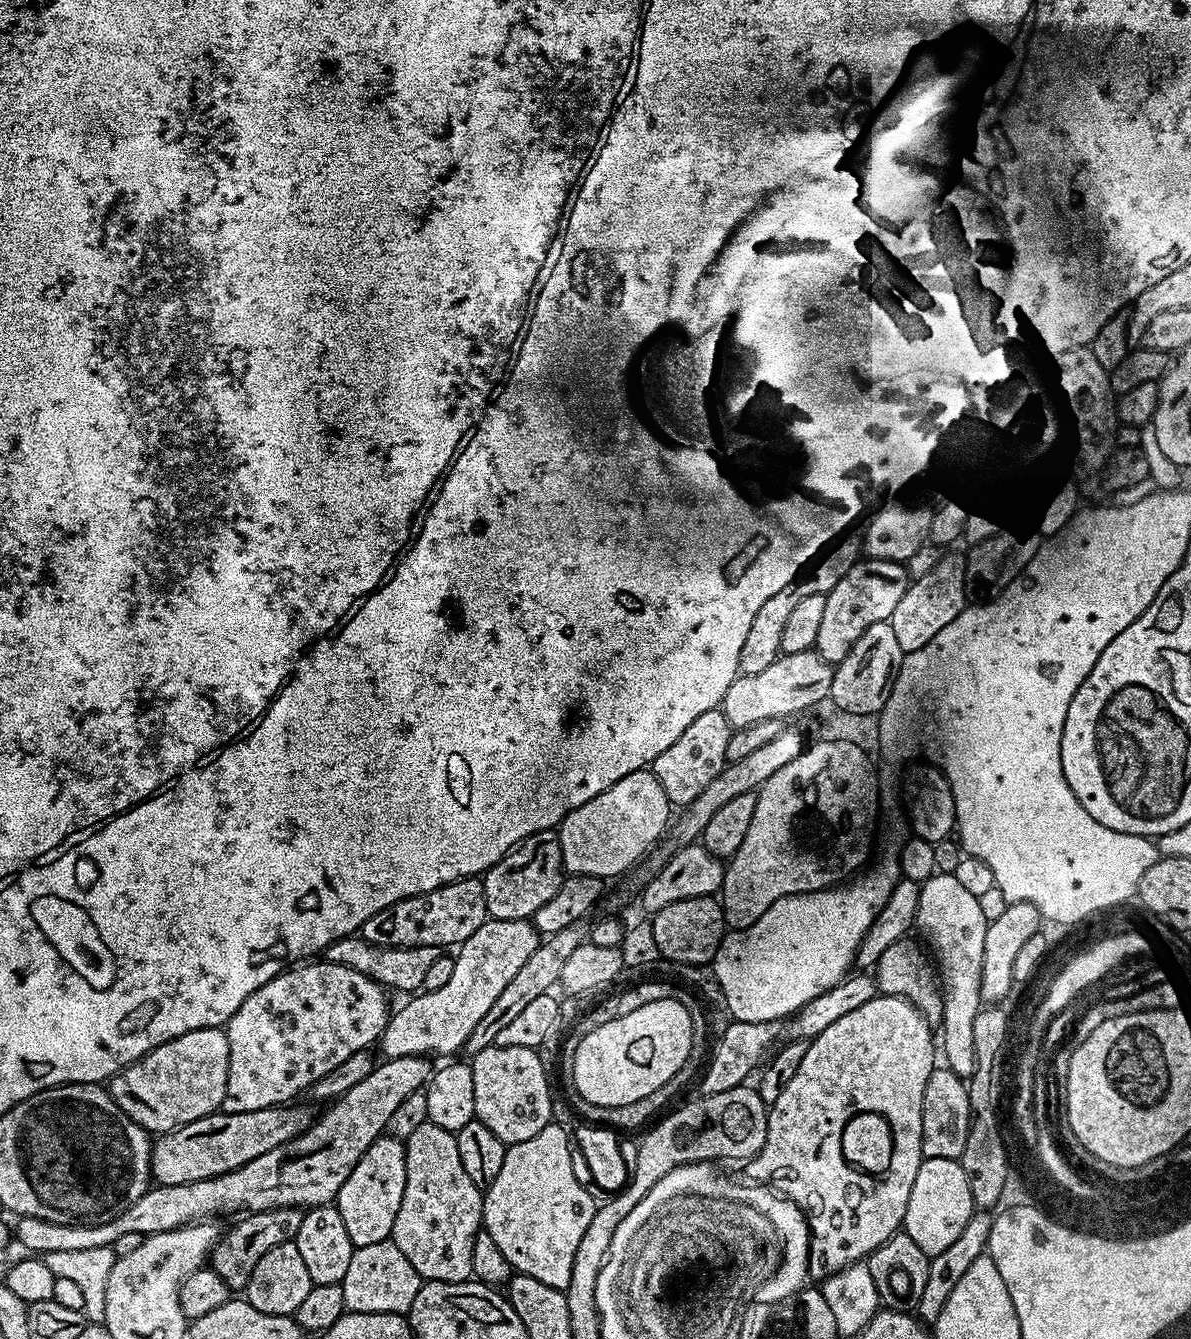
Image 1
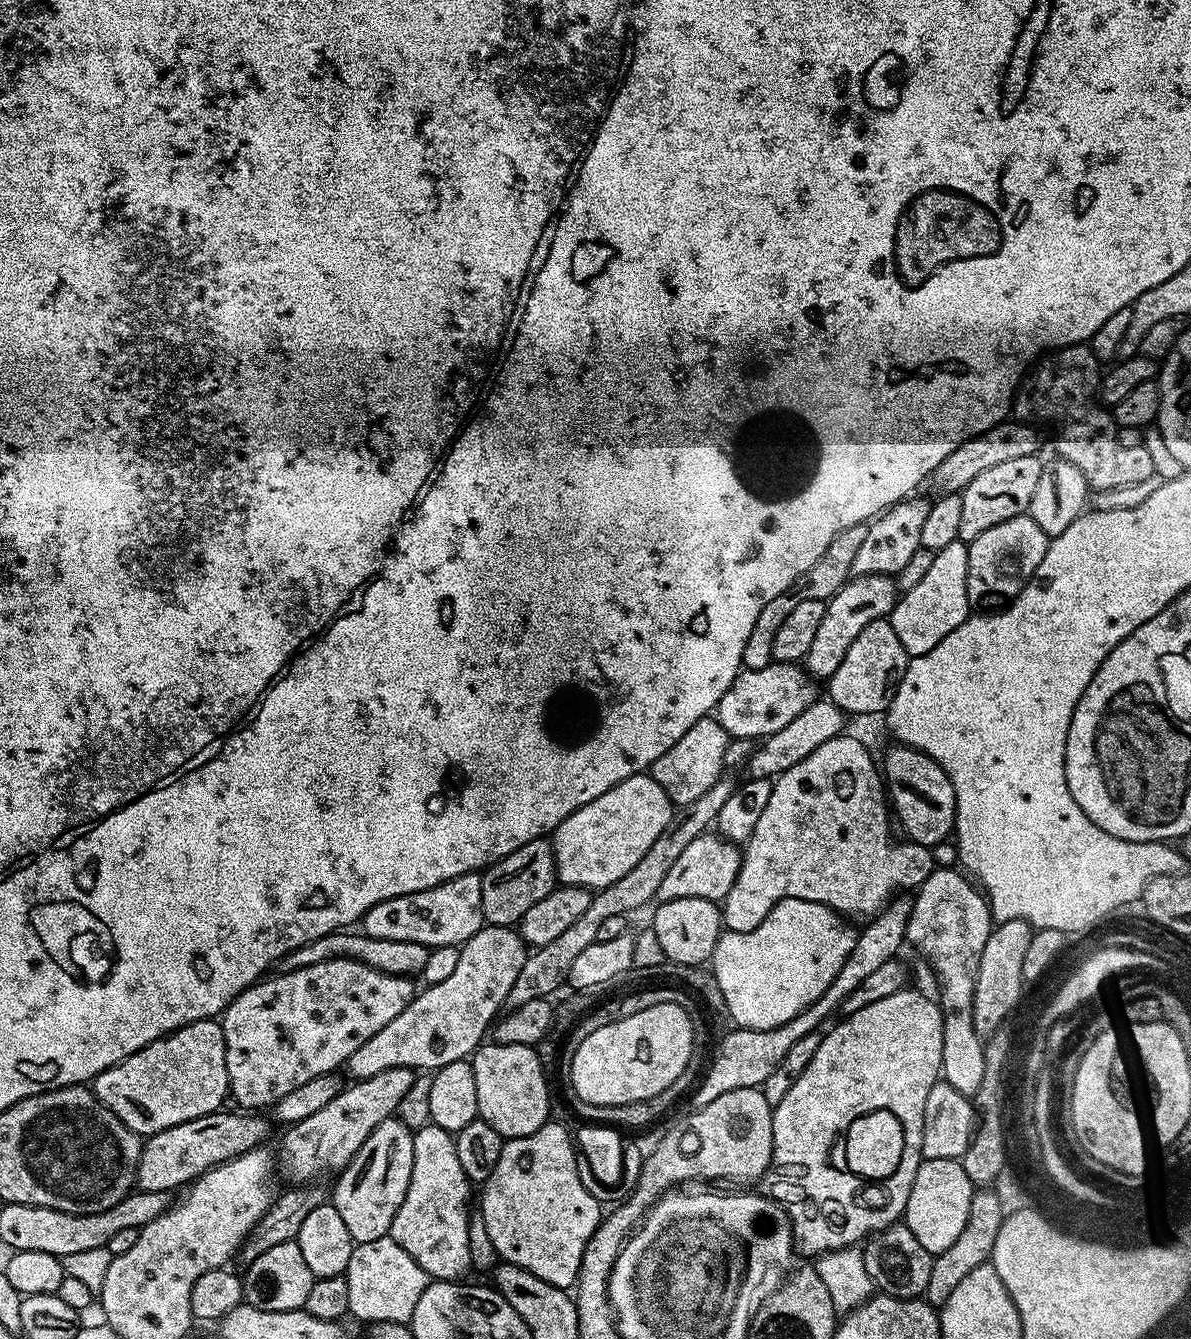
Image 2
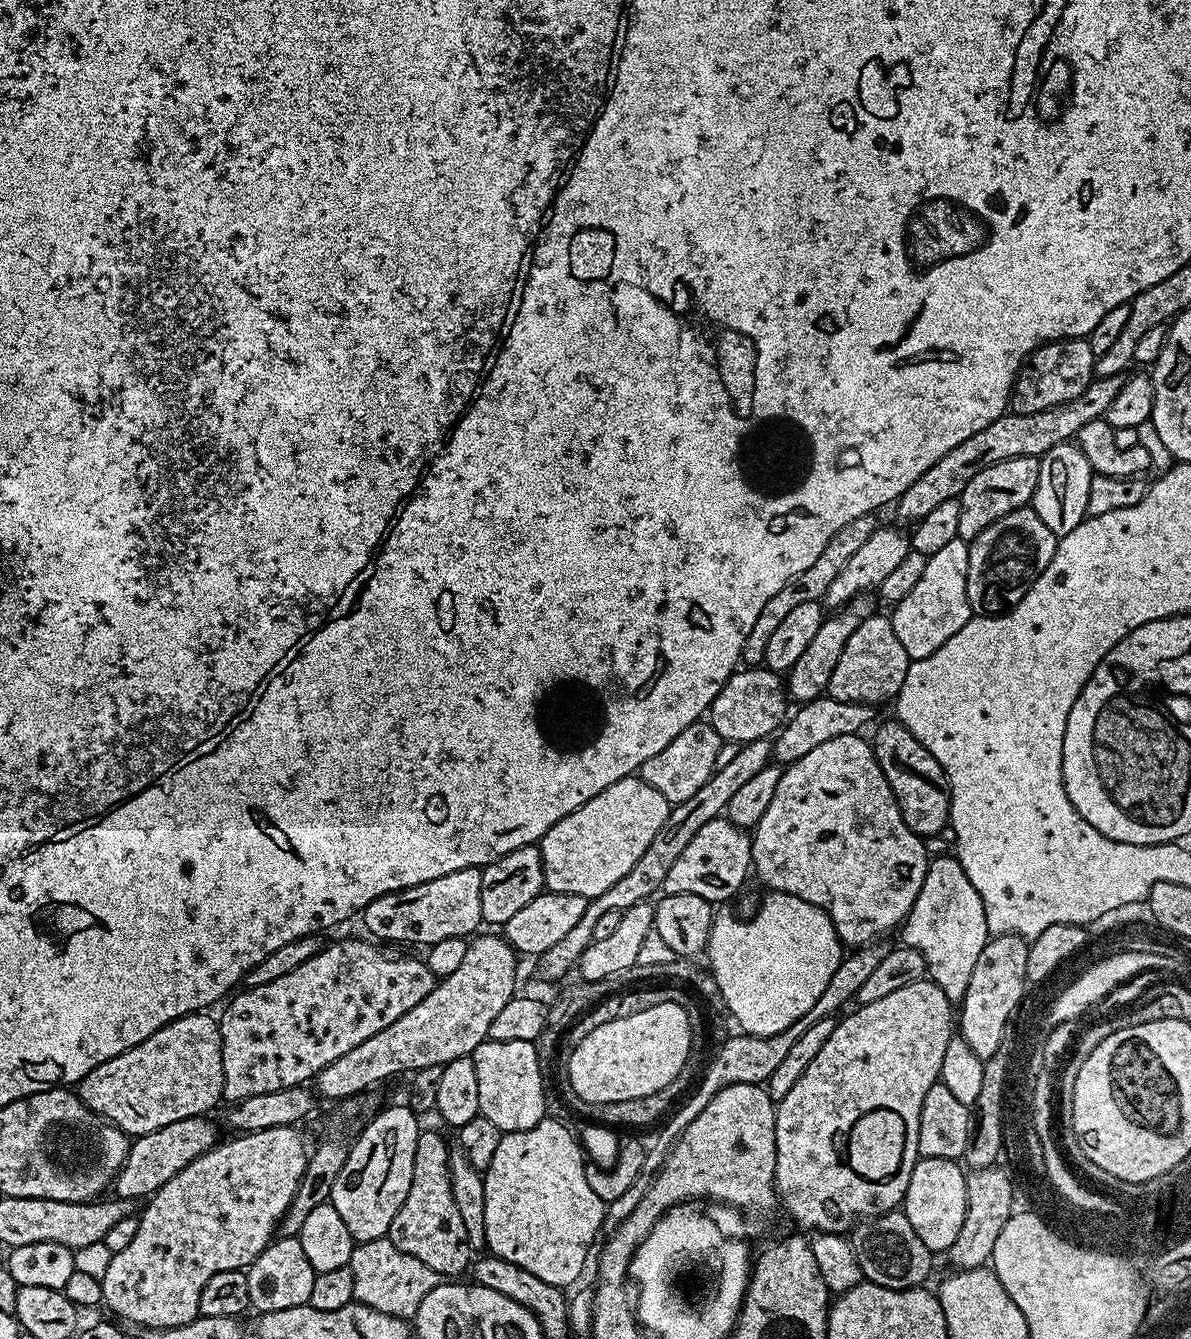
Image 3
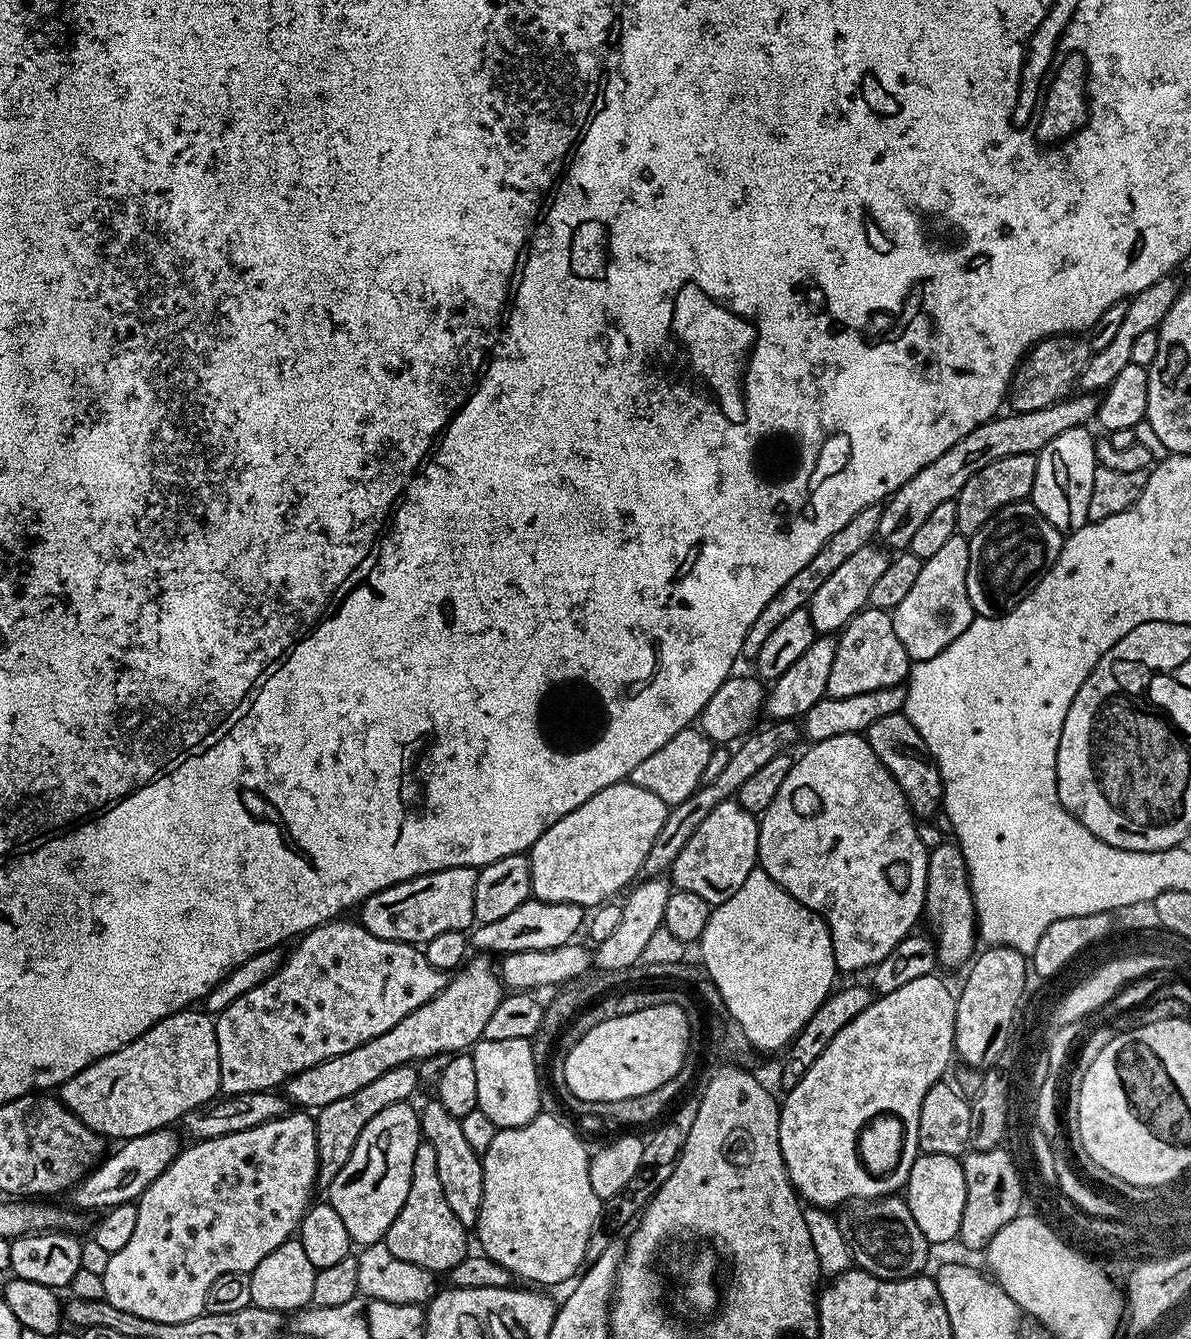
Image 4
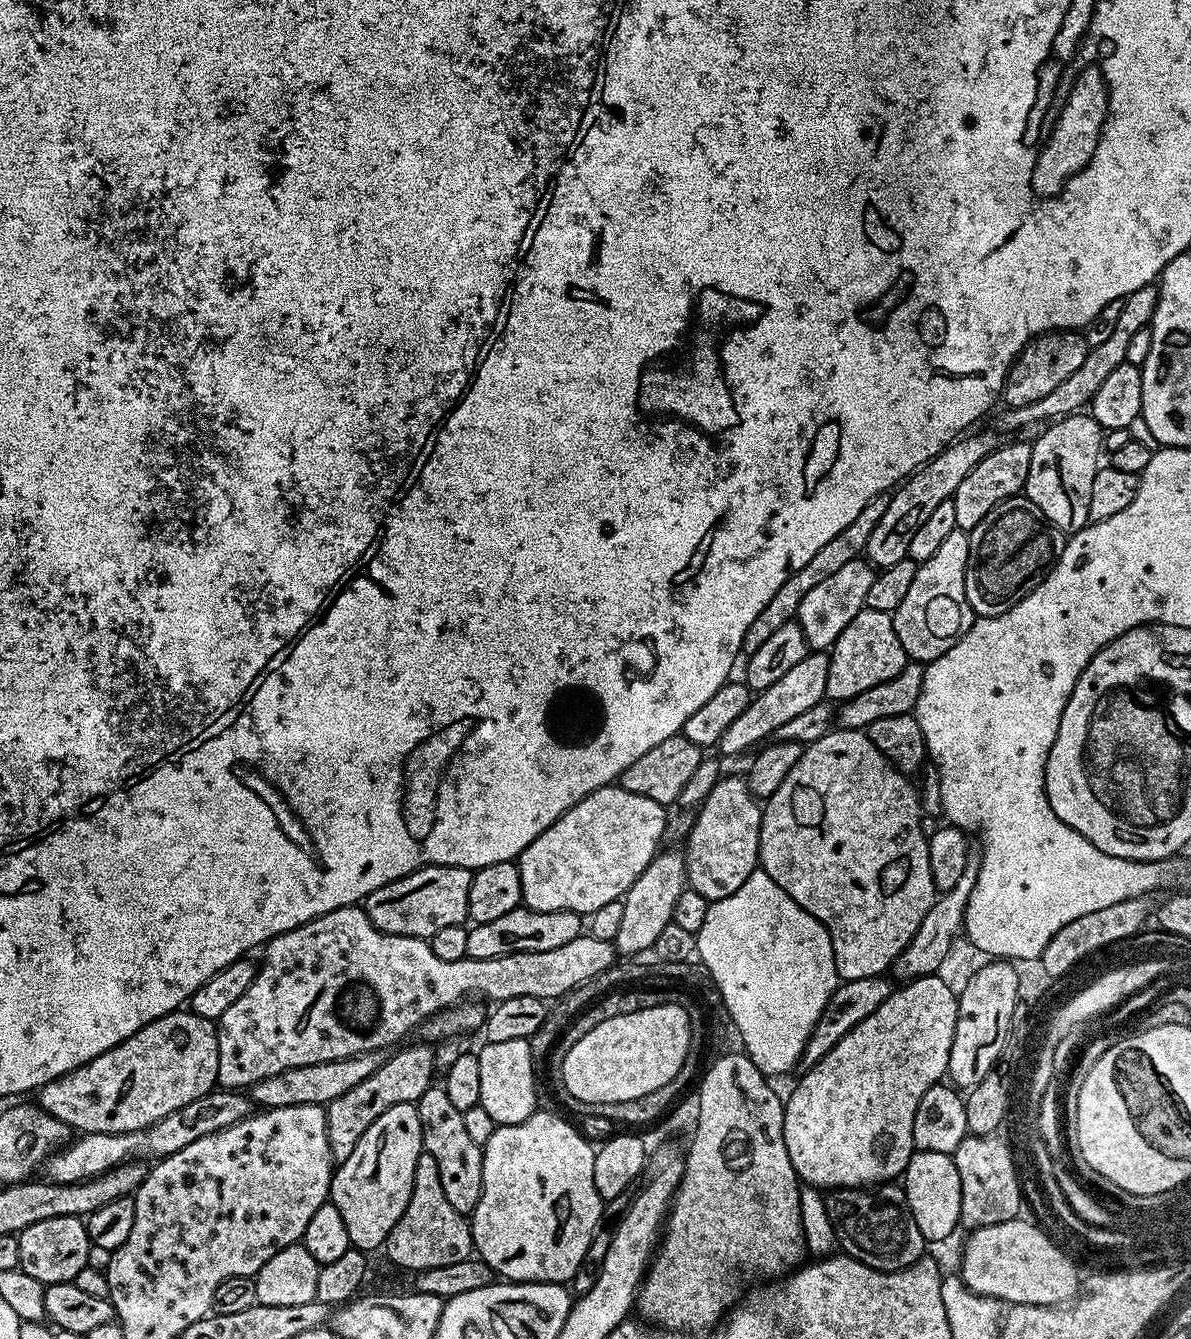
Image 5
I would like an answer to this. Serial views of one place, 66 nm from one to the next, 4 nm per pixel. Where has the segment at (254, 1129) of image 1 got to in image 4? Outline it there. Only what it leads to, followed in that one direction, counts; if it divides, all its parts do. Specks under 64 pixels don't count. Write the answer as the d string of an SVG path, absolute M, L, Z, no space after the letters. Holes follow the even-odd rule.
M171 1127L159 1128L150 1134L142 1134L132 1140L123 1141L113 1156L105 1155L100 1163L71 1189L71 1207L76 1210L89 1210L88 1208L109 1210L120 1204L139 1201L140 1195L152 1185L154 1178L158 1178L158 1174L167 1170L182 1150L181 1137L179 1135L176 1137L172 1131Z

